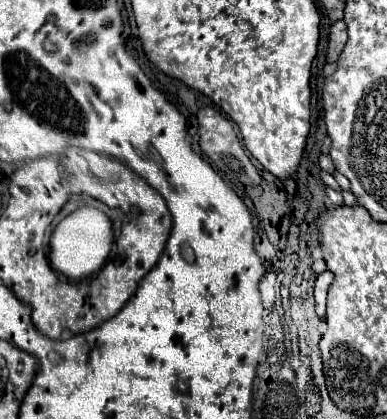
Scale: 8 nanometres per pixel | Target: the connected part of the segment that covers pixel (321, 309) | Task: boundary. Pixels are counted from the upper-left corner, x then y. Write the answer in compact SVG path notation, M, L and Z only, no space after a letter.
M325 271L317 277L317 283L315 283L315 311L319 317L325 317L325 303L327 303L327 291L329 291L329 285L333 283L333 273L331 271Z

